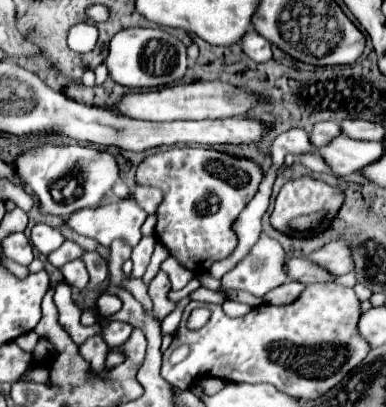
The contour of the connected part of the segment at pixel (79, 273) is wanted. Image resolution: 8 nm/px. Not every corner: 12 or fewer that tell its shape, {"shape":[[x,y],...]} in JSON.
{"shape":[[82,260],[64,264],[68,286],[86,288],[88,272]]}

